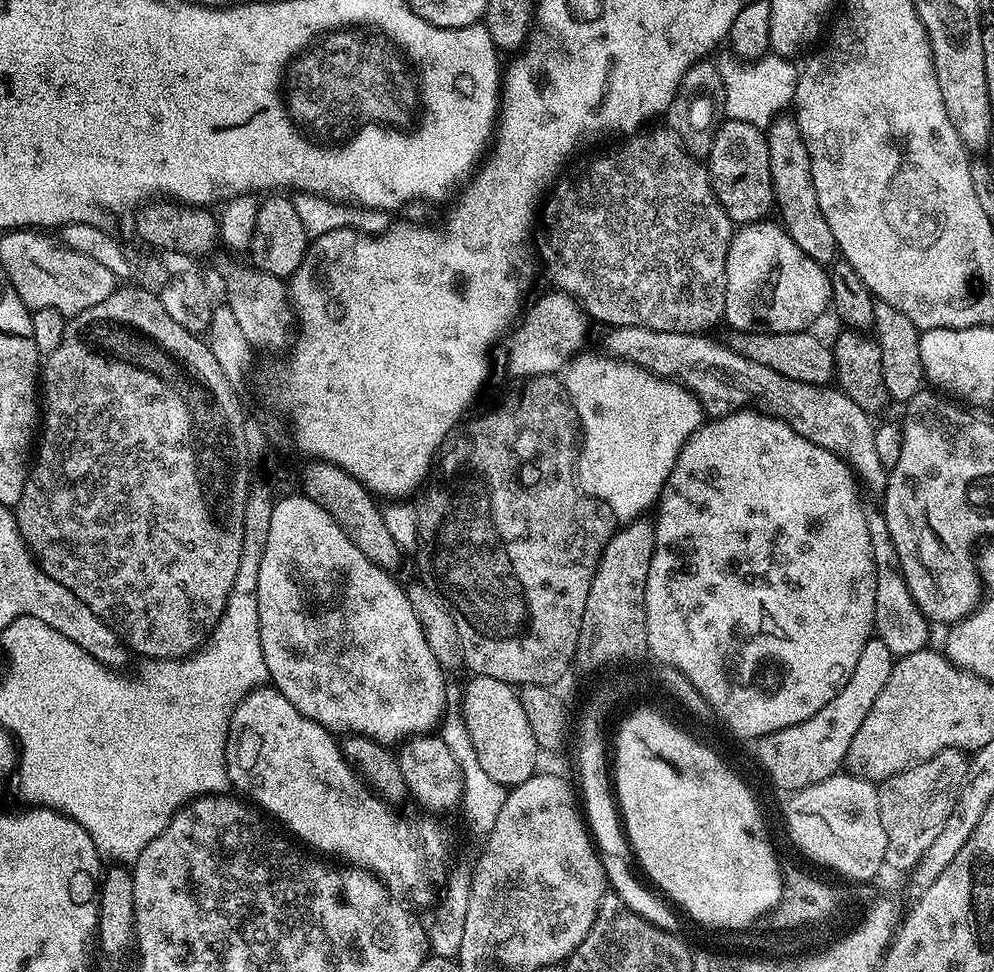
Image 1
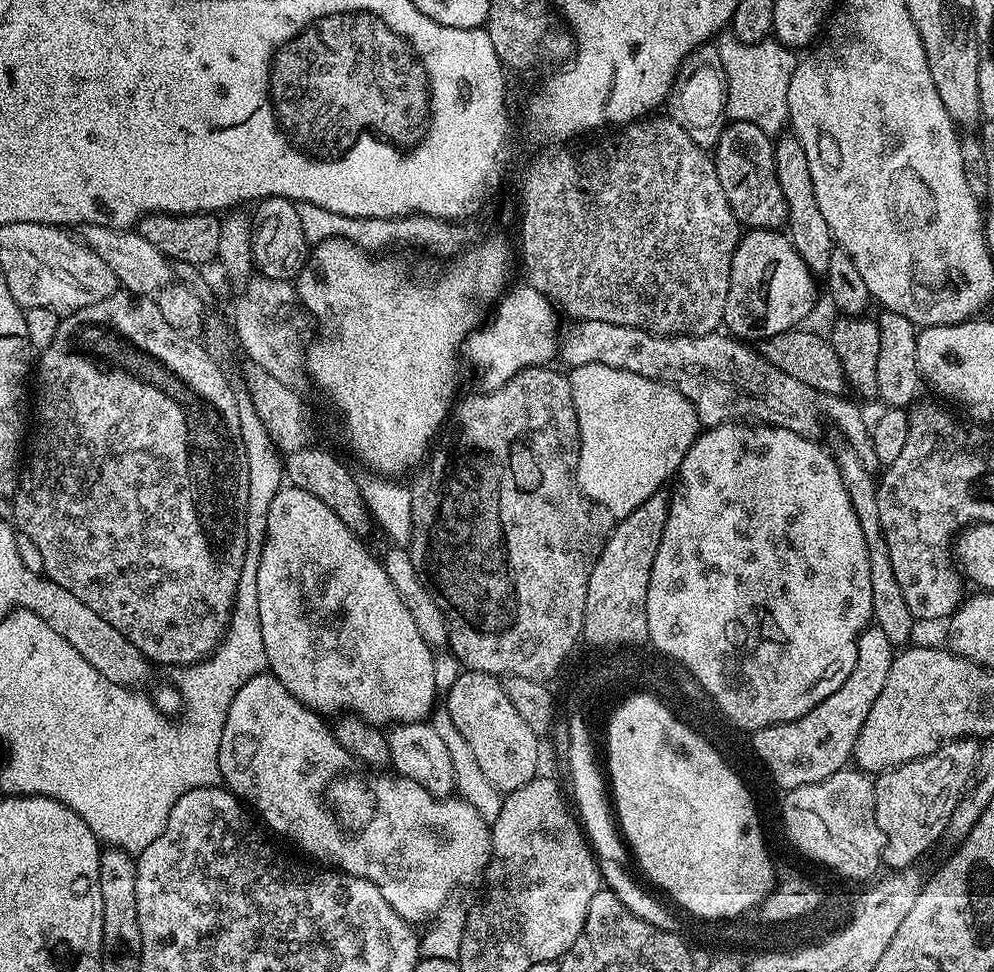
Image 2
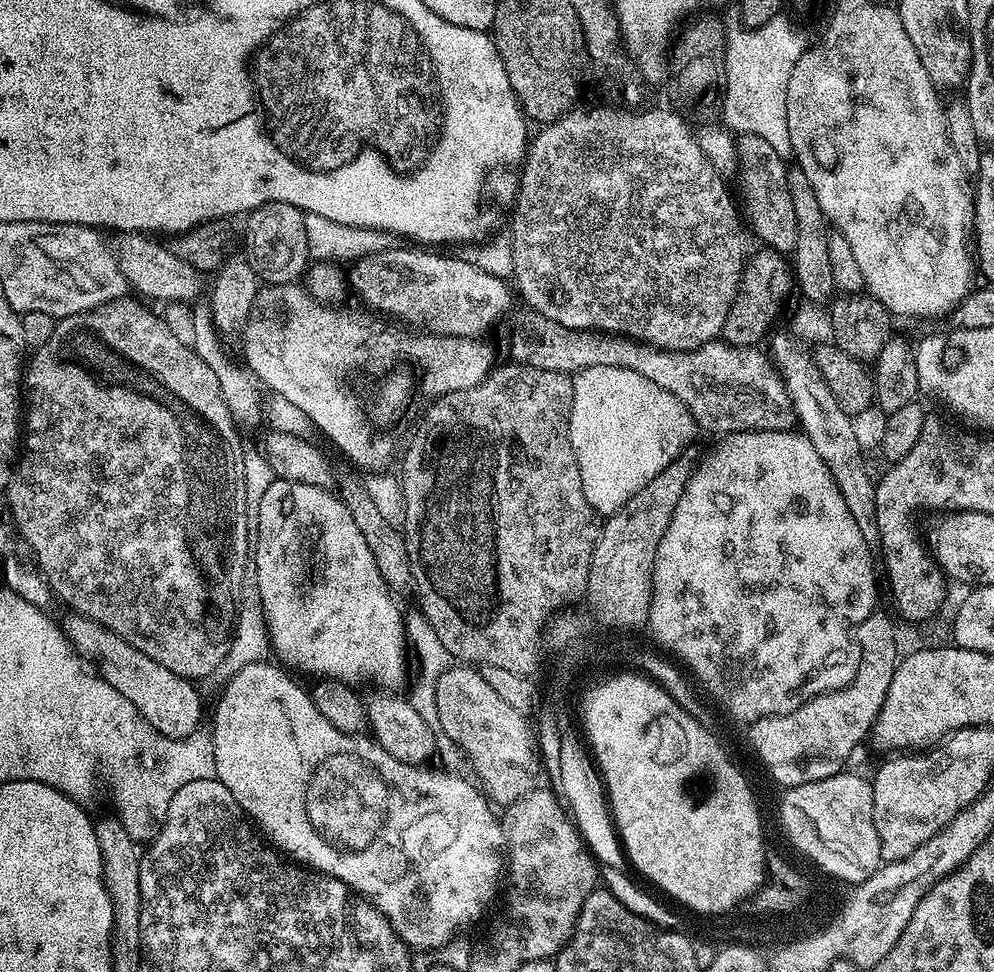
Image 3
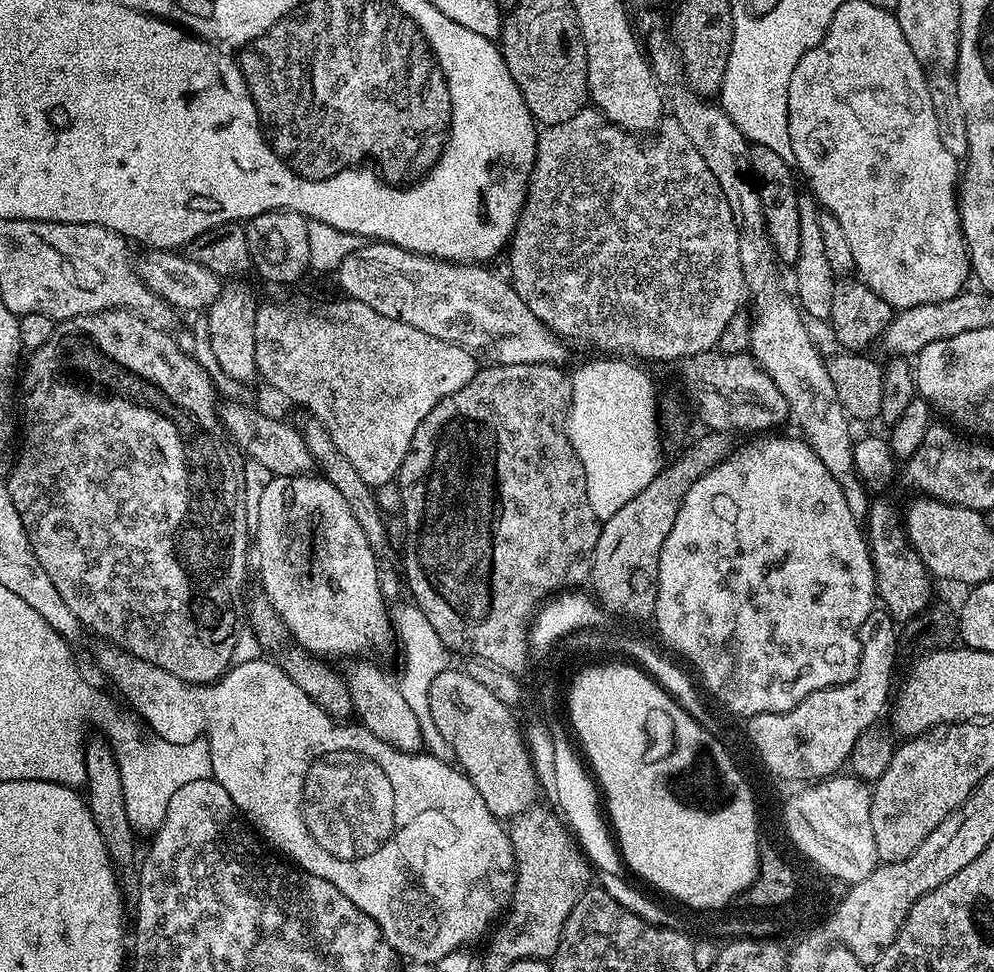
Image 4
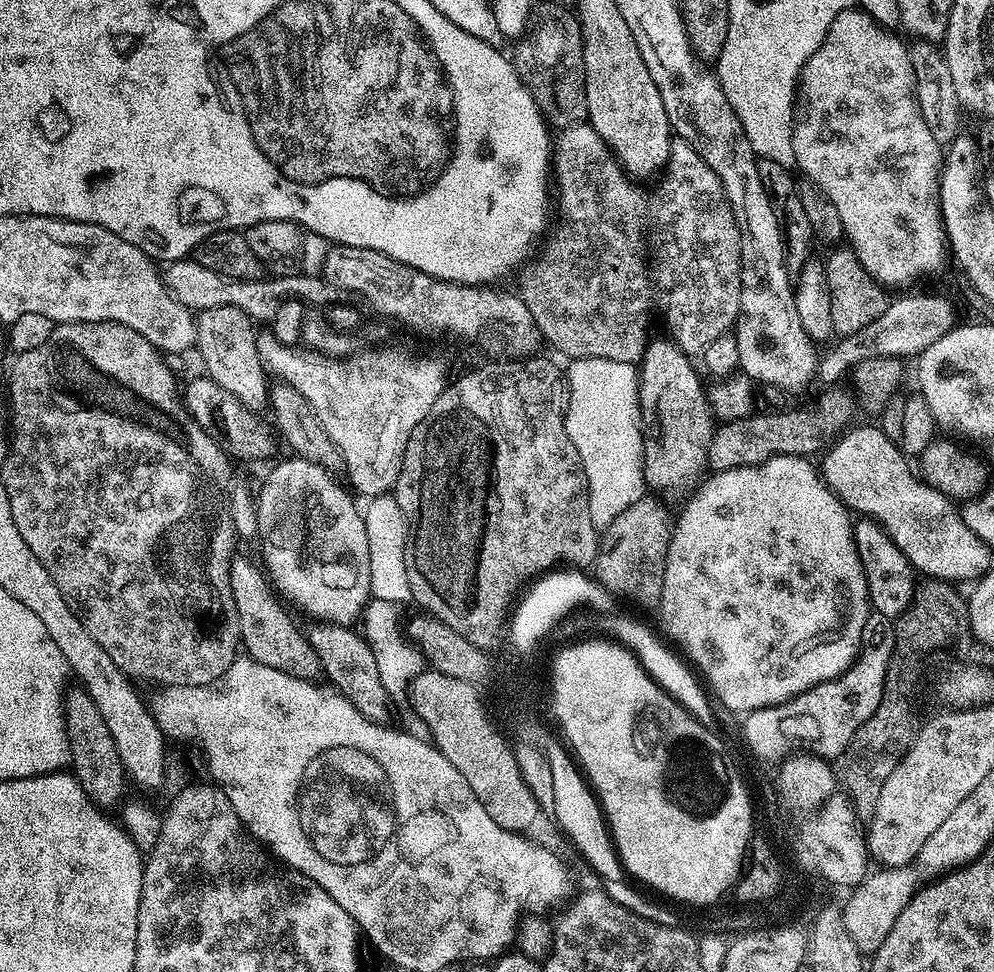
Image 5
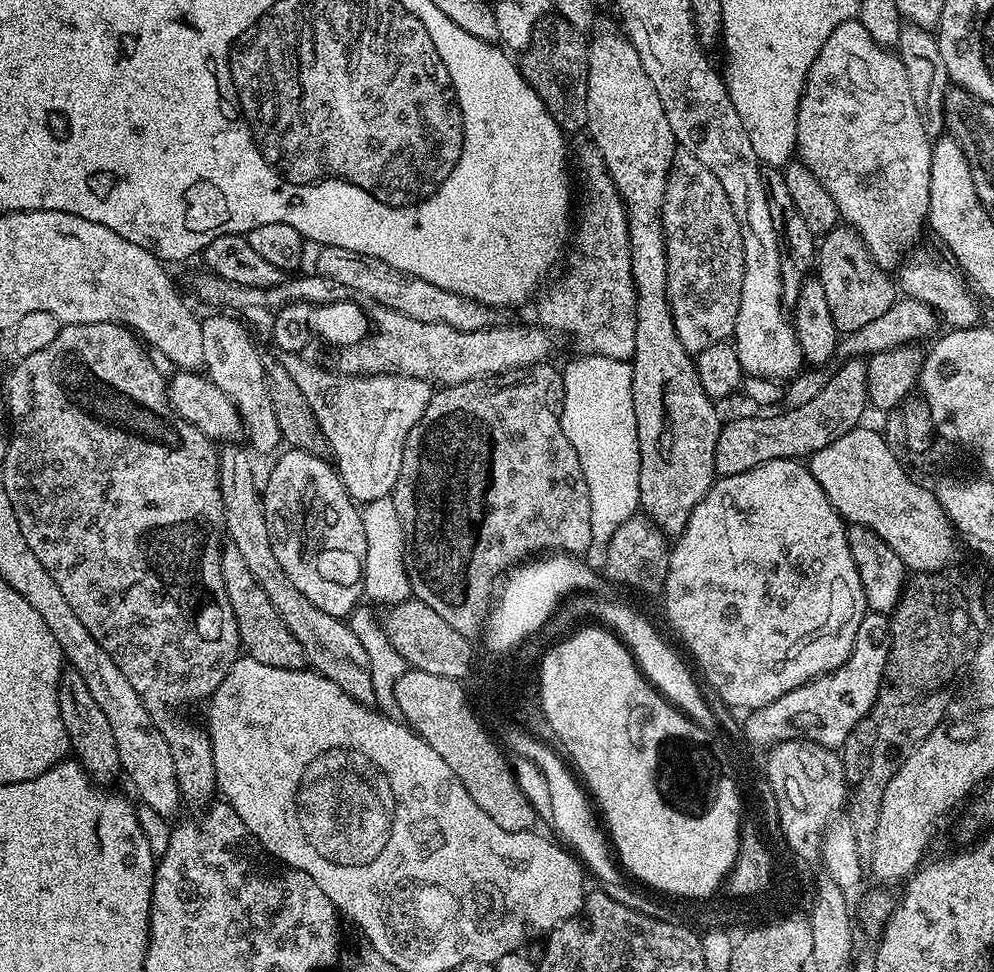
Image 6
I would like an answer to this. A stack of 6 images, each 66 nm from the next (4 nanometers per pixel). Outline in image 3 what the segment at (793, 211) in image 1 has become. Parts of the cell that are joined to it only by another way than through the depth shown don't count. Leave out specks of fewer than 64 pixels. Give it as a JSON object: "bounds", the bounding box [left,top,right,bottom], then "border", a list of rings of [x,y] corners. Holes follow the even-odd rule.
{"bounds":[788,166,836,305],"border":[[[799,166],[789,167],[788,185],[790,198],[794,198],[794,222],[798,226],[796,249],[790,253],[794,261],[794,282],[805,301],[827,305],[836,292],[834,270],[830,270],[830,225],[822,214],[822,206],[818,206],[818,198],[814,198],[814,190],[806,174]]]}

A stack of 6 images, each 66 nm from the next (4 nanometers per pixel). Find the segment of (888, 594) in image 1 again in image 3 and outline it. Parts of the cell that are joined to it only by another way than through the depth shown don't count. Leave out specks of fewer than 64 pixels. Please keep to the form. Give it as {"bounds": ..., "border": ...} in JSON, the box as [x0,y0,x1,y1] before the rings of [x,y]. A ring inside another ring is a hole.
{"bounds":[771,335,880,550],"border":[[[787,335],[771,337],[771,355],[781,376],[784,377],[792,405],[796,410],[798,428],[802,435],[818,450],[818,458],[826,462],[826,470],[830,470],[836,489],[842,494],[846,506],[850,509],[854,522],[858,522],[858,530],[862,530],[862,538],[866,538],[868,547],[876,550],[880,547],[878,534],[878,510],[876,509],[876,485],[868,473],[868,464],[864,461],[864,452],[860,449],[860,436],[856,433],[853,417],[838,406],[831,388],[816,369],[813,359],[800,348],[795,348]]]}

